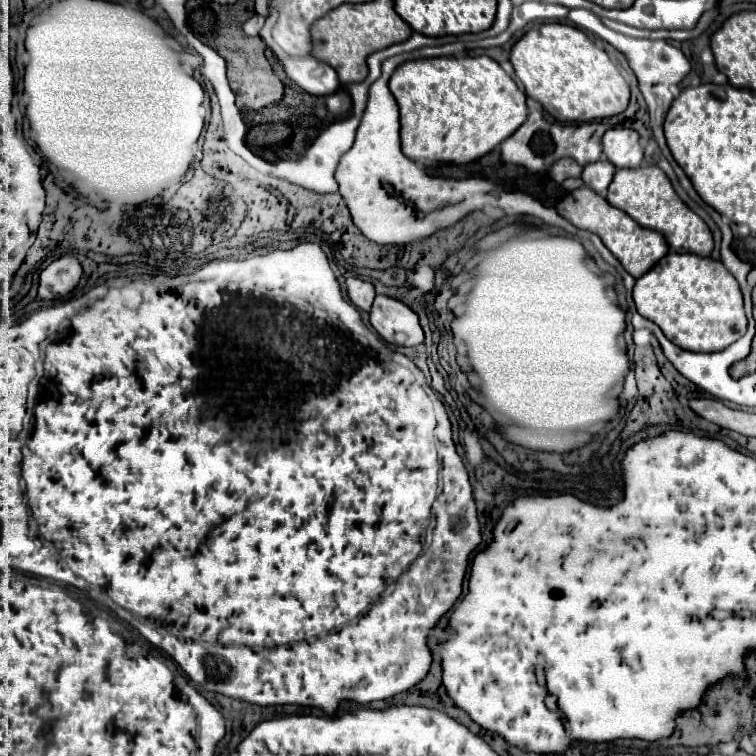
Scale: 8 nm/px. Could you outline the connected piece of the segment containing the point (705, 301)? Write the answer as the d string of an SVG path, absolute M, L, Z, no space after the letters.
M670 251L648 273L636 279L634 303L642 317L654 321L672 343L688 351L720 351L746 333L738 283L712 257Z

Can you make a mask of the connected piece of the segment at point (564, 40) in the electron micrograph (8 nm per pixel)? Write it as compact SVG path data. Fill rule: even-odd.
M542 23L536 29L528 31L522 39L518 39L510 51L510 63L514 65L516 77L524 83L526 95L536 99L554 119L558 121L592 121L610 115L618 115L628 107L630 89L628 83L618 73L616 65L610 61L608 53L598 49L580 29L564 23Z

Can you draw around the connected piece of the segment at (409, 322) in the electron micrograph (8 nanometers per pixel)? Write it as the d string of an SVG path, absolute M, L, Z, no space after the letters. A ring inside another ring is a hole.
M376 295L370 309L370 325L386 343L392 345L414 347L424 343L424 331L418 323L418 315L398 299Z

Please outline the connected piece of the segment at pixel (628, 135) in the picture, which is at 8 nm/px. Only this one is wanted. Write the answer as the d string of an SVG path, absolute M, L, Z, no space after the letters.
M610 129L602 137L602 151L614 167L638 167L642 161L642 147L634 129Z

